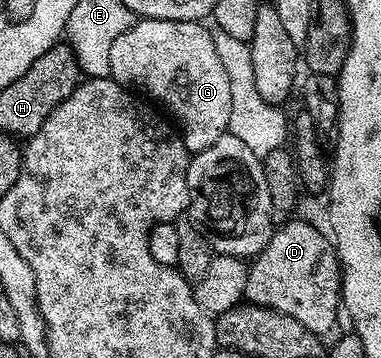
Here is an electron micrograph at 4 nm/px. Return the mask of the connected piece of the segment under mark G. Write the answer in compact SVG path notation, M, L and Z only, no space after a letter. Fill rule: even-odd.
M141 18L126 32L119 34L115 42L111 42L111 50L107 54L108 75L119 84L132 86L134 89L142 88L146 92L146 97L154 96L175 121L179 135L190 154L207 150L207 146L219 142L219 138L228 133L231 118L231 82L227 79L227 70L223 70L223 62L219 58L219 50L213 41L212 31L208 27L205 29L205 26L204 23L191 20Z

